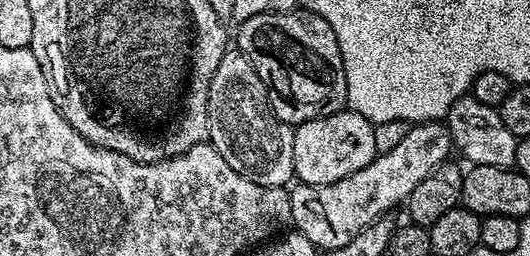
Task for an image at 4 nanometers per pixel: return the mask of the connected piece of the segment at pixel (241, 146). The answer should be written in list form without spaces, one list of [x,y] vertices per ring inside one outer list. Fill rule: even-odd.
[[[229,48],[225,50],[218,68],[208,85],[208,137],[207,141],[246,180],[254,180],[259,186],[287,187],[293,181],[292,165],[294,164],[294,129],[287,122],[280,122],[268,102],[268,92],[264,81],[258,76],[254,64],[242,51]]]

